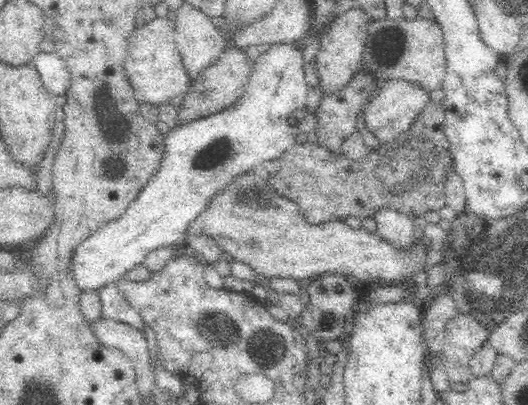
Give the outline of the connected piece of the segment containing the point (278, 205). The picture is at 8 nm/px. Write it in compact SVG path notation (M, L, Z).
M254 167L237 173L217 189L201 213L186 226L181 239L205 236L233 256L234 261L249 265L263 277L307 279L321 273L341 273L357 285L381 280L404 285L411 278L424 276L422 262L428 243L419 243L406 254L397 254L383 239L364 228L353 229L341 221L323 224L307 222L300 205L289 199L270 181L267 167Z

